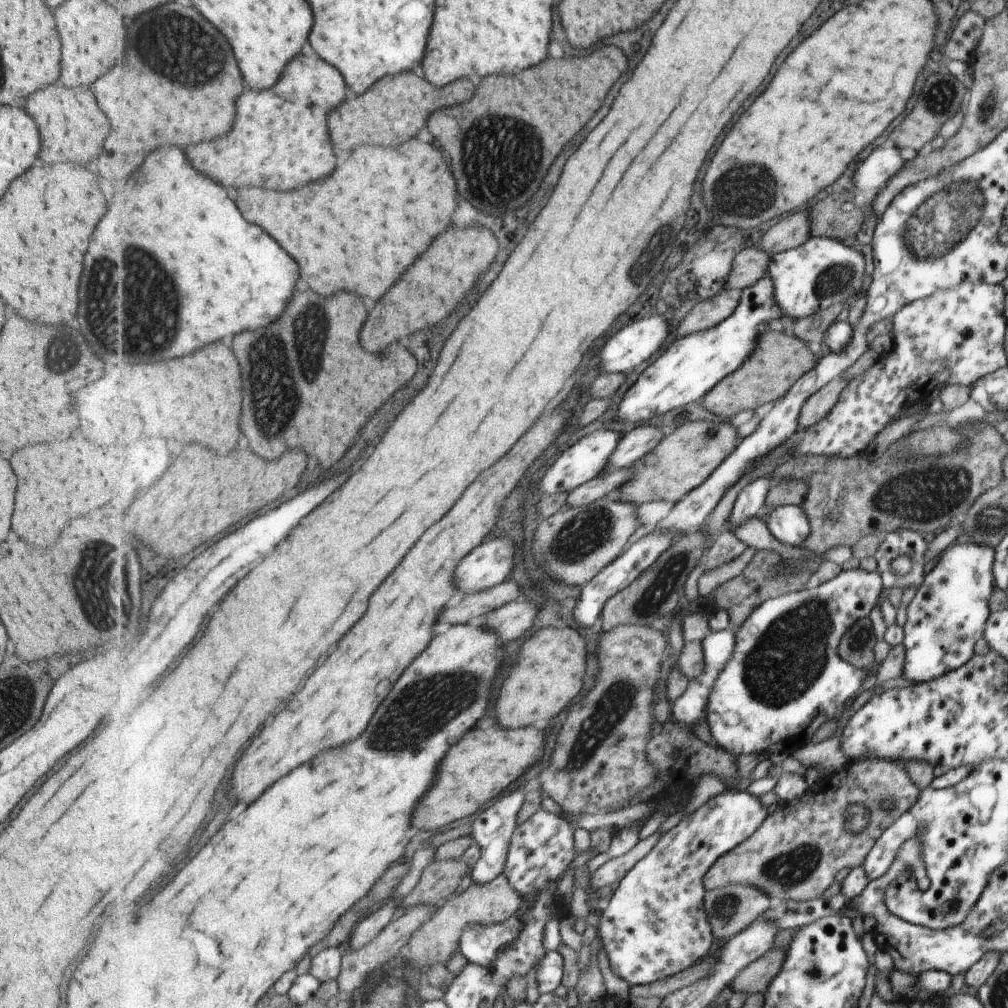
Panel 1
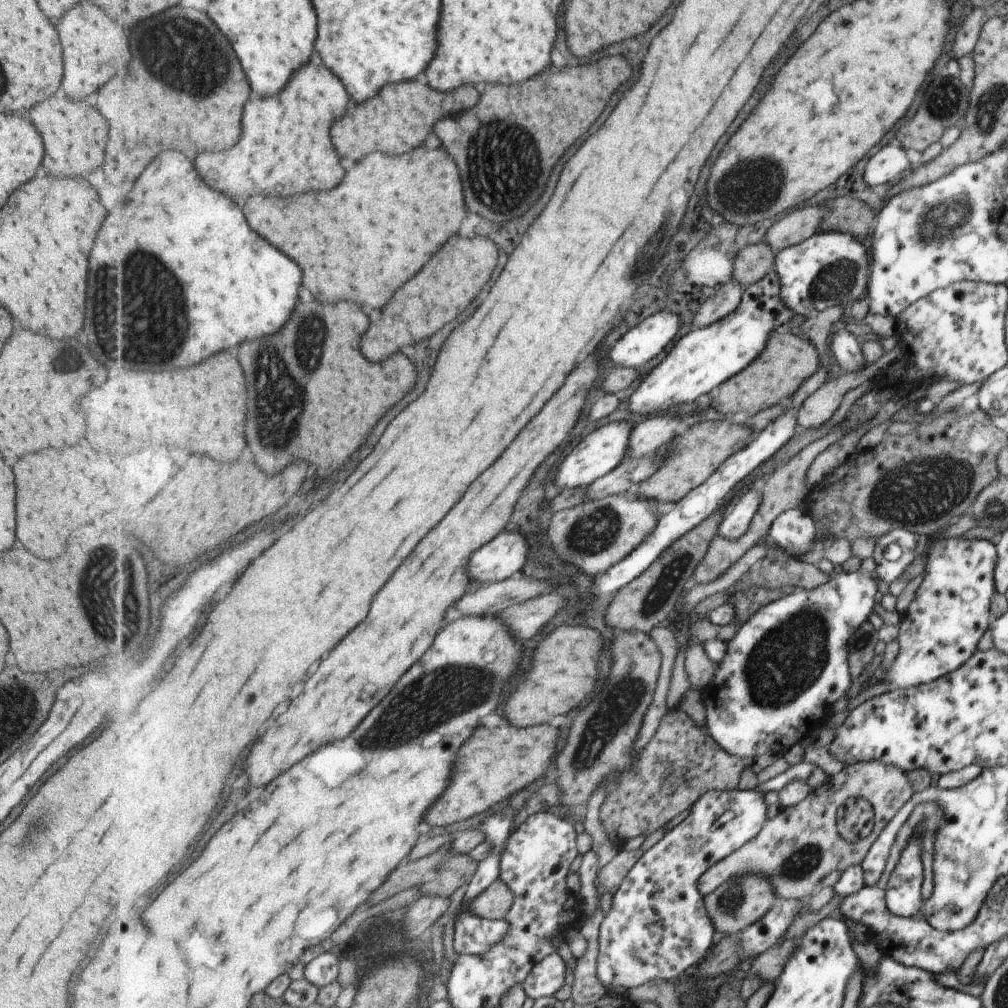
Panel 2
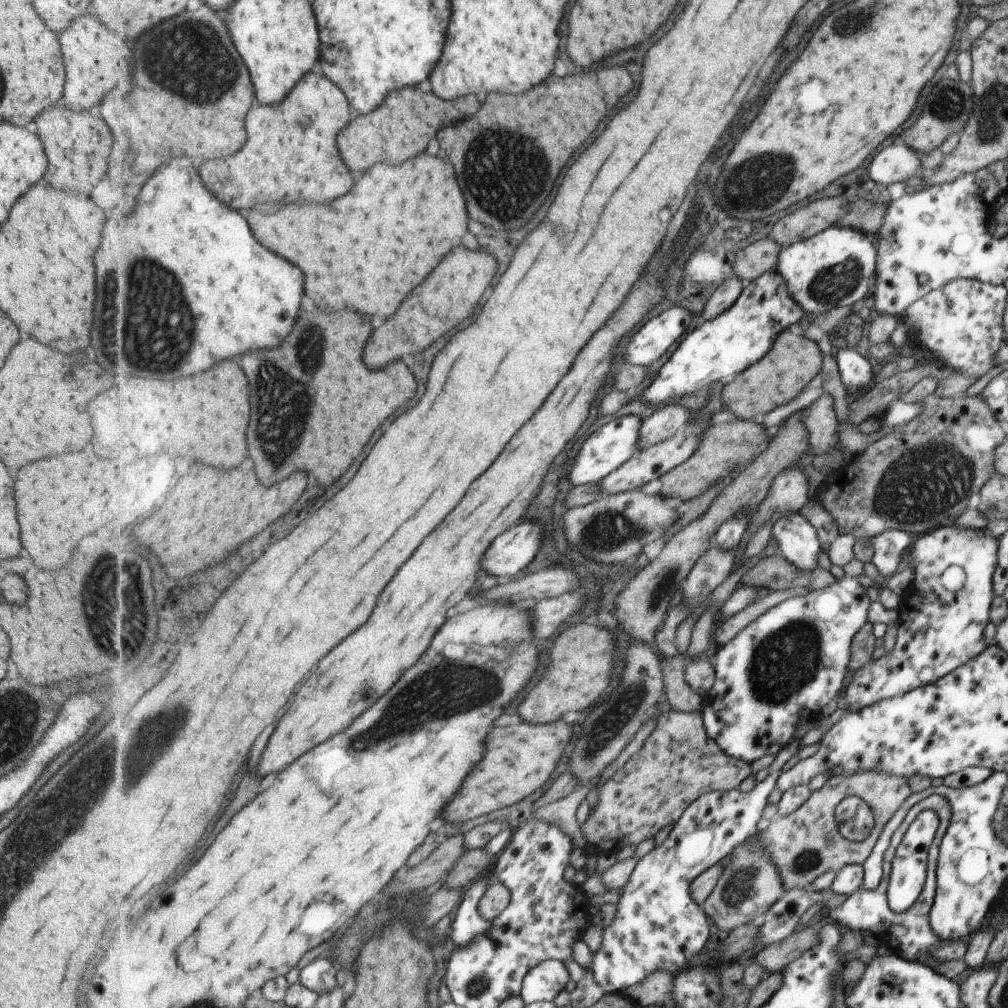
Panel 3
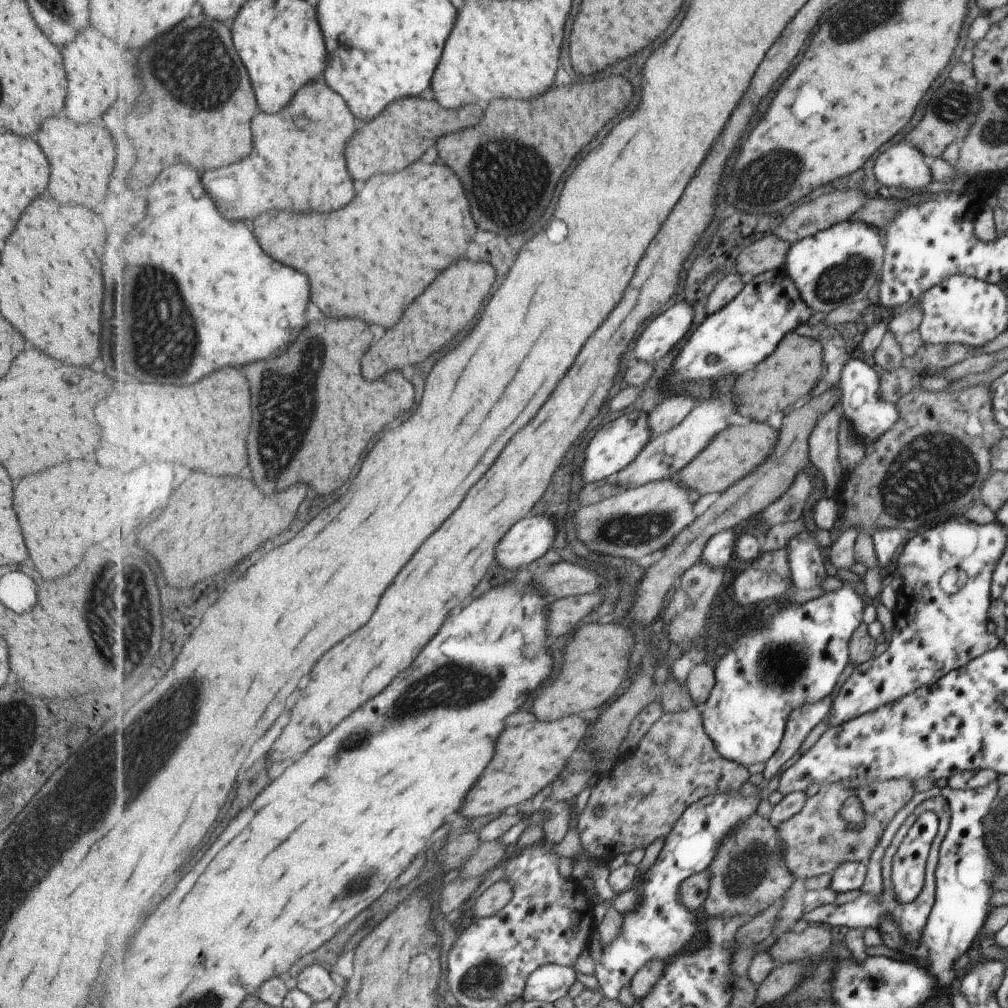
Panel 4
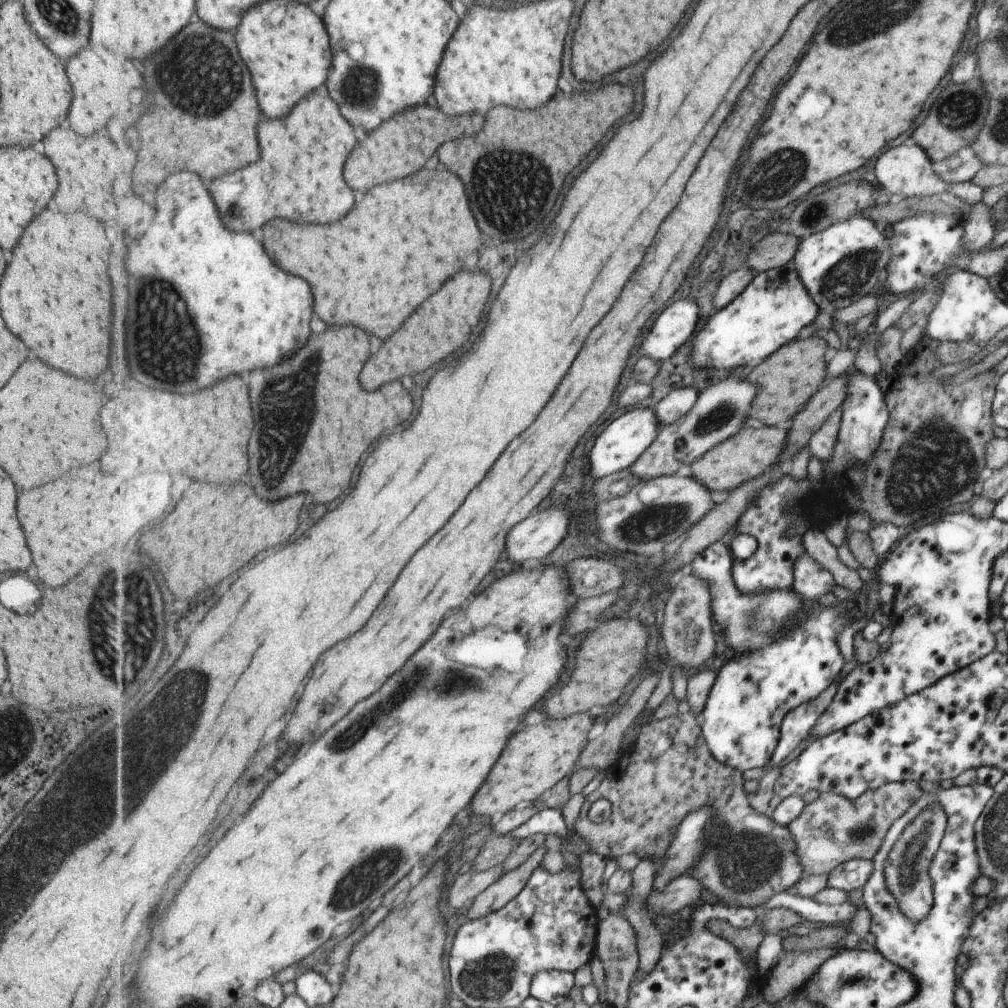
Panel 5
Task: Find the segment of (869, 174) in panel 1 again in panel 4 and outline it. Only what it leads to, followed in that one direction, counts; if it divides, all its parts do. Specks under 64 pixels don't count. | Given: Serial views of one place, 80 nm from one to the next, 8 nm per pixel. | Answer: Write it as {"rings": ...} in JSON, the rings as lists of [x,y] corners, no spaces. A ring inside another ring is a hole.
{"rings":[[[905,142],[881,152],[873,164],[873,174],[883,186],[903,191],[921,190],[931,182],[922,152]]]}

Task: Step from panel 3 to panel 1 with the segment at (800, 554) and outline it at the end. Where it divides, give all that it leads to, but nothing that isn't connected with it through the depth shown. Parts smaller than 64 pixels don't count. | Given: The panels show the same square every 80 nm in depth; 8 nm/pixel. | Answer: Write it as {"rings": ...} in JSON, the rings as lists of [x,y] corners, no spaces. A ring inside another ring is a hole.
{"rings":[[[782,505],[768,515],[769,529],[783,545],[798,546],[810,535],[809,518],[799,505]]]}

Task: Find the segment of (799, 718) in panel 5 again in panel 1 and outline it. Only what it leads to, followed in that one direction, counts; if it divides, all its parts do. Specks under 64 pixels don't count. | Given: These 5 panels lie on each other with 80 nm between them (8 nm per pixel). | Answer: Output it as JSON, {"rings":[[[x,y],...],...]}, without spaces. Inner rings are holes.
{"rings":[[[725,790],[670,829],[621,880],[600,921],[611,968],[623,982],[652,984],[678,975],[709,955],[714,930],[705,912],[705,876],[727,852],[759,831],[769,810],[750,790]]]}

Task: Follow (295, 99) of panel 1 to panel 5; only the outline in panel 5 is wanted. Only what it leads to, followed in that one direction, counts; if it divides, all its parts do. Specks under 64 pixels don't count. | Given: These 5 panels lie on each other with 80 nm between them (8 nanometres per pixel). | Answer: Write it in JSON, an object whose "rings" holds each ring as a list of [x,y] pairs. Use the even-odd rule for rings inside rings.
{"rings":[[[313,94],[311,98],[297,104],[291,116],[283,120],[265,120],[259,126],[259,140],[263,148],[263,156],[251,168],[231,172],[213,182],[211,194],[215,196],[215,204],[219,204],[219,212],[223,212],[223,220],[227,220],[227,228],[235,228],[235,232],[255,232],[263,228],[267,222],[277,218],[287,218],[297,224],[333,224],[345,218],[355,208],[355,192],[345,182],[345,162],[357,146],[355,128],[341,116],[339,106],[321,94]]]}

